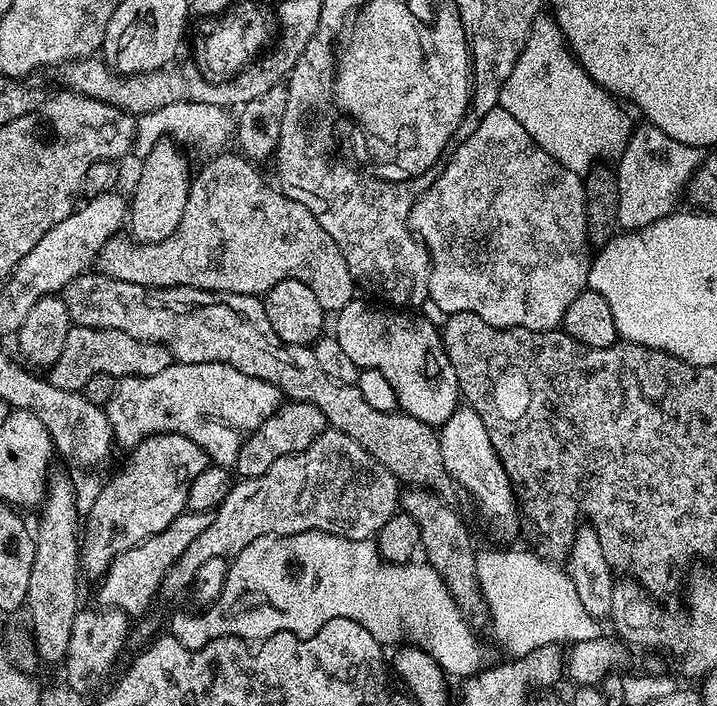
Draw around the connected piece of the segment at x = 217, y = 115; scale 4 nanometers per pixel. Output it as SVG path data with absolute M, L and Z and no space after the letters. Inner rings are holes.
M179 100L173 104L162 106L153 112L143 113L136 120L136 143L134 145L135 155L143 158L154 150L158 141L171 138L177 145L189 144L200 152L216 154L225 147L227 140L231 141L234 136L234 120L229 109L210 106L193 100ZM221 147L221 148L220 148Z

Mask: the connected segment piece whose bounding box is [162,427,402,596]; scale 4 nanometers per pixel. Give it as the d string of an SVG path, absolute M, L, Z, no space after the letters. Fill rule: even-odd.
M325 428L306 450L295 452L292 456L278 458L270 470L261 476L249 476L233 483L226 498L214 512L210 526L190 542L186 554L178 558L174 568L171 568L164 579L163 595L172 596L189 587L195 578L195 571L202 562L219 556L227 557L229 554L241 552L250 546L252 540L263 536L289 536L303 532L329 532L335 536L345 536L351 540L372 540L380 535L382 526L390 522L400 508L402 485L394 473L386 470L382 462L374 459L354 438L342 434L337 428Z

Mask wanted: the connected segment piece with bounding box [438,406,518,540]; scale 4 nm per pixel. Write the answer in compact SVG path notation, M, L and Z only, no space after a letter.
M458 407L446 423L439 425L438 435L442 458L453 481L459 487L461 484L472 495L489 530L500 540L510 539L516 532L516 516L518 520L516 491L512 489L510 478L490 442L490 434L486 434L486 426L482 426L482 418L478 418L478 414L470 407Z

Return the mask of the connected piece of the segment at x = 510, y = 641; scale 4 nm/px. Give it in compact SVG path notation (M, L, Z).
M484 552L476 553L476 573L480 583L480 592L488 603L487 619L492 620L492 632L496 640L512 658L530 654L530 650L547 644L571 646L577 642L601 639L598 620L586 612L574 590L571 576L559 563L532 552Z

